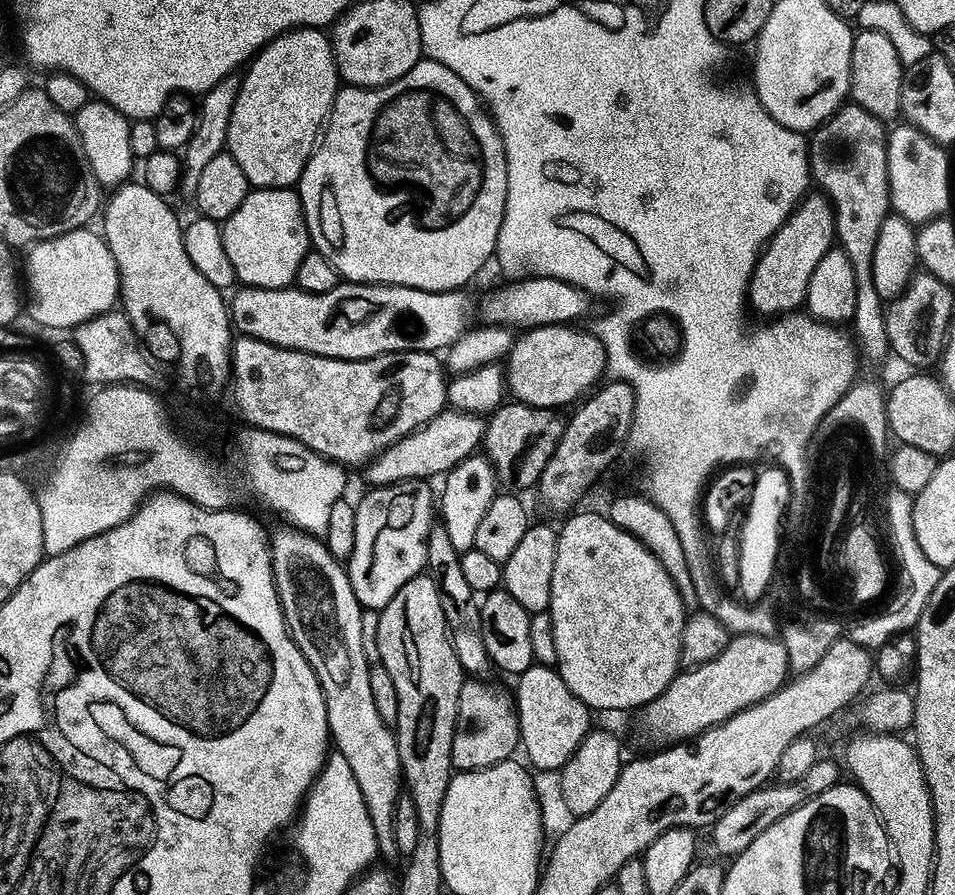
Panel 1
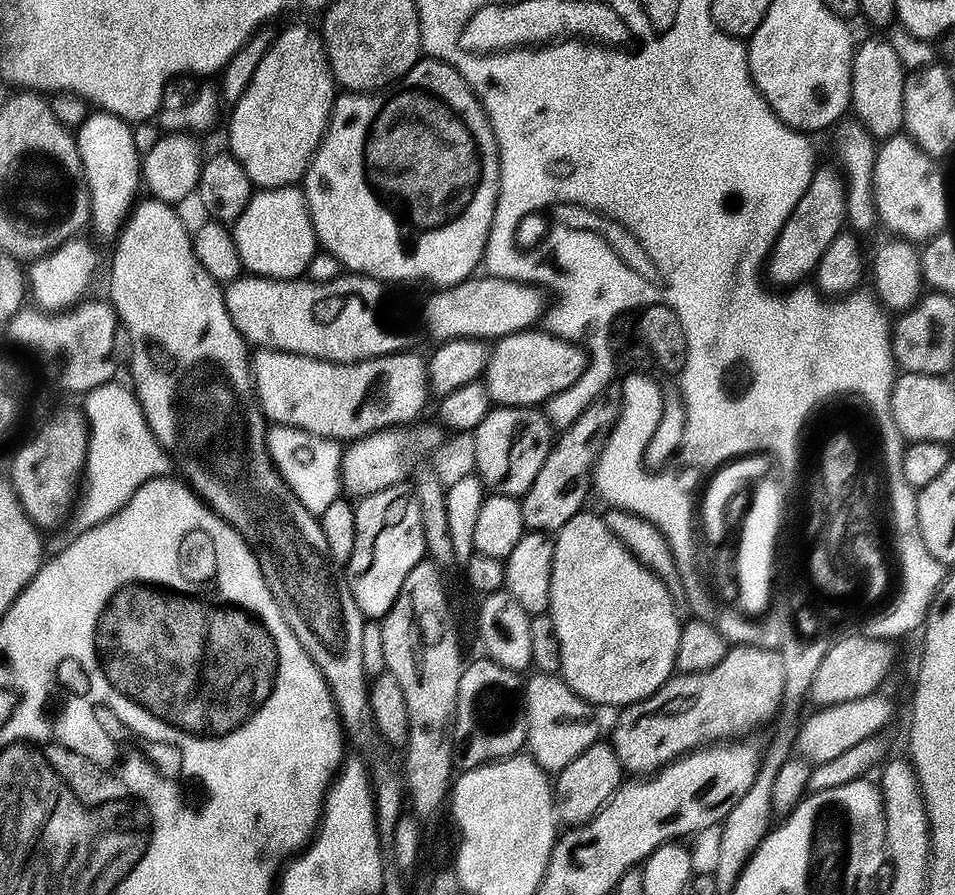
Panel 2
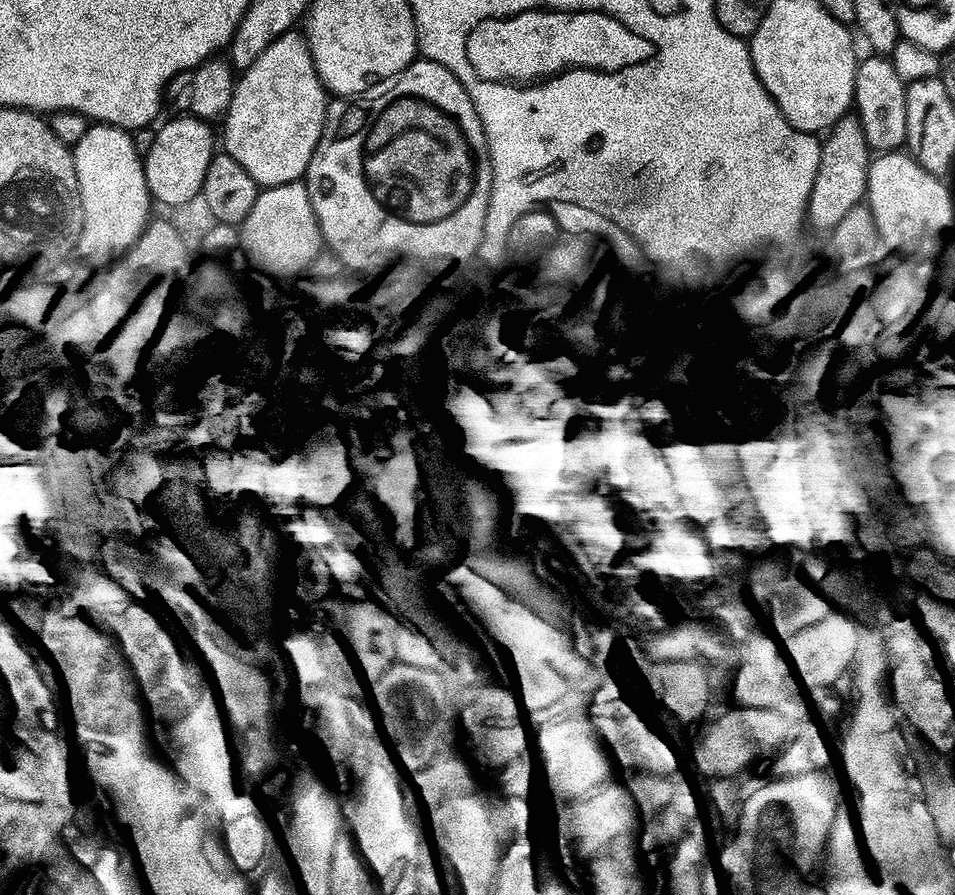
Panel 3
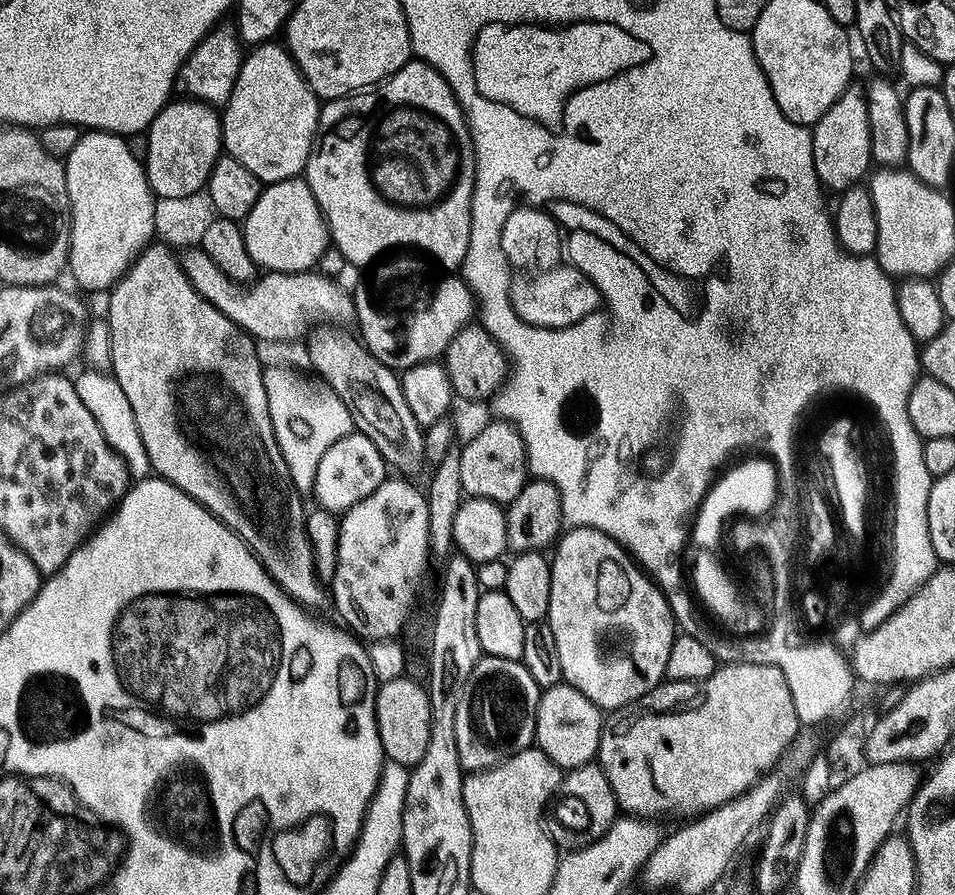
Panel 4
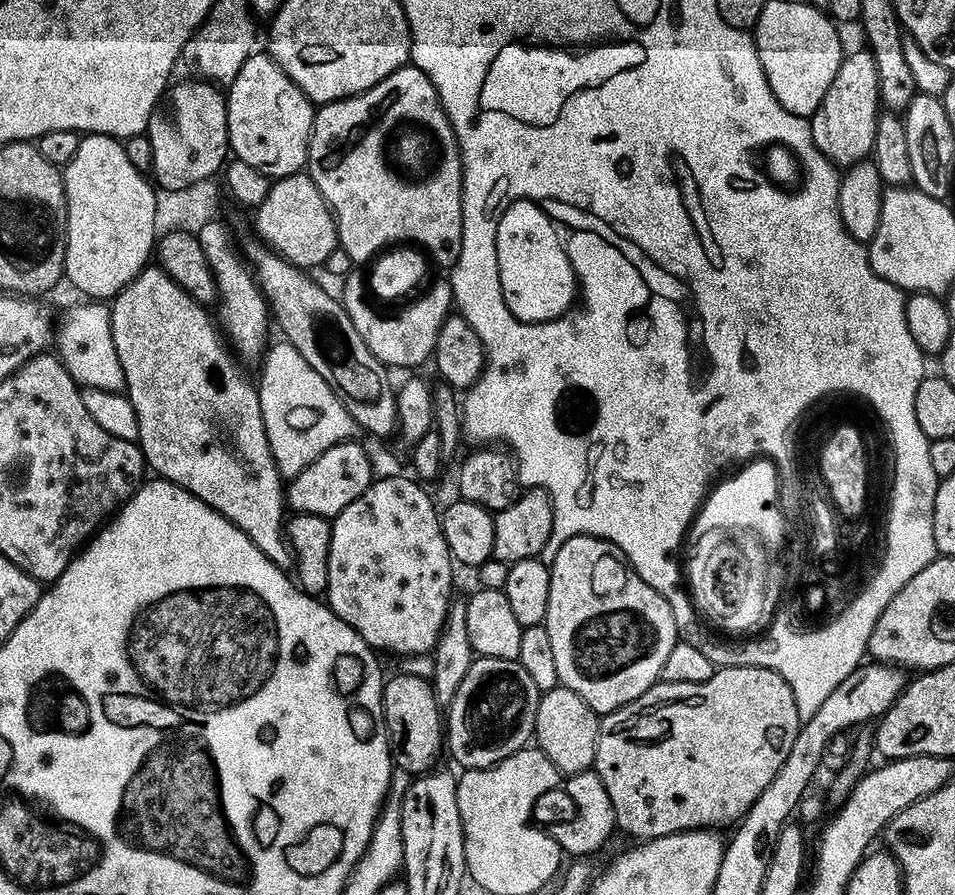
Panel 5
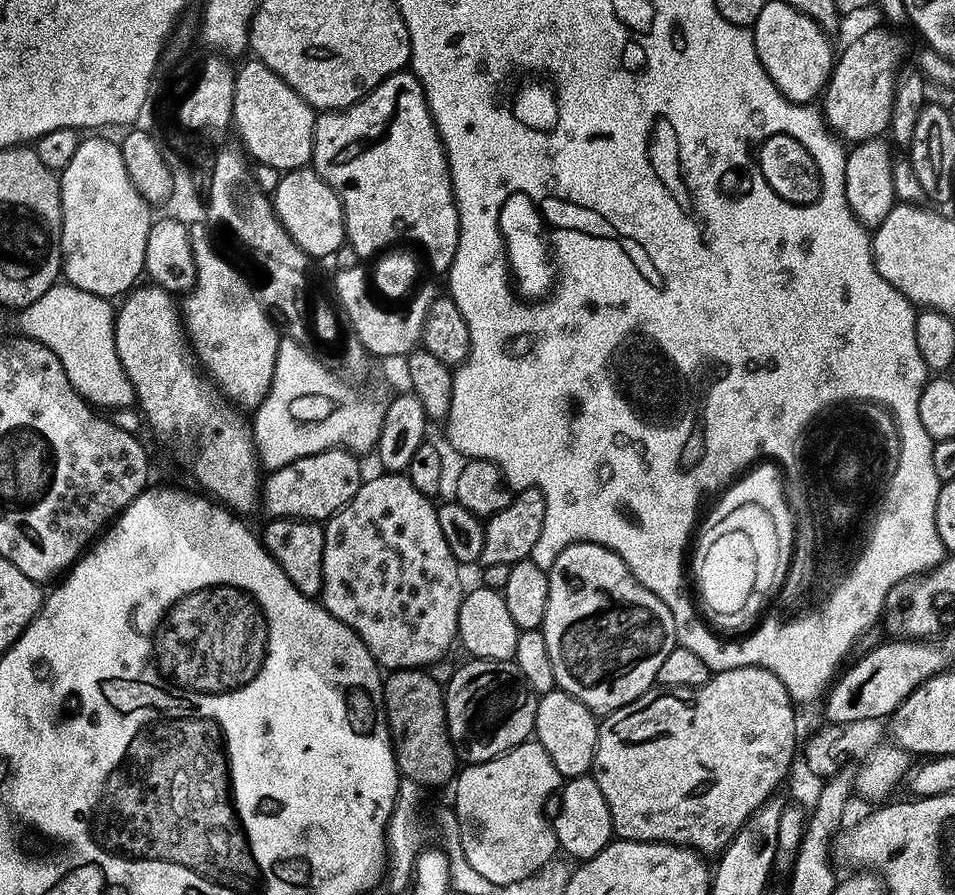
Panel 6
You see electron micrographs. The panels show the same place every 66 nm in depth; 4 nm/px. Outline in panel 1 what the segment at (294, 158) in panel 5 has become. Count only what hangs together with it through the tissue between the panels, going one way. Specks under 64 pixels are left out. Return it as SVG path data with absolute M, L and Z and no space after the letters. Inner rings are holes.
M301 26L291 29L265 44L247 68L248 73L243 73L240 92L232 107L226 151L236 159L238 166L242 166L242 174L246 174L253 189L292 188L304 173L304 167L317 147L318 137L342 84L340 73L336 70L331 39L319 28Z

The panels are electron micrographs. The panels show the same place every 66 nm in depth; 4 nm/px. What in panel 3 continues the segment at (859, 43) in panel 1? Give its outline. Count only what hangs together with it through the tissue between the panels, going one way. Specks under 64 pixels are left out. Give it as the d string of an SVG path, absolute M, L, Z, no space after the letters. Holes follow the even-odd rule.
M868 54L856 65L856 81L852 87L854 115L860 121L862 134L873 153L895 152L905 147L906 134L906 81L898 78L891 59L880 54Z

